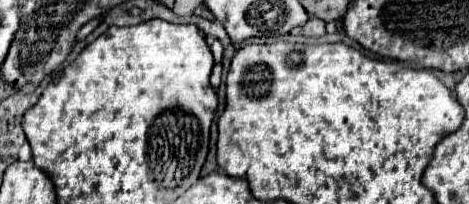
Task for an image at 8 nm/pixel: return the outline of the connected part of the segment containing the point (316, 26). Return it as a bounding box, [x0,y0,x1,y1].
[291,18,325,38]

